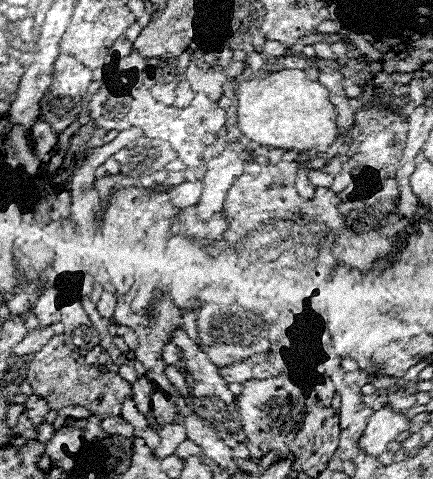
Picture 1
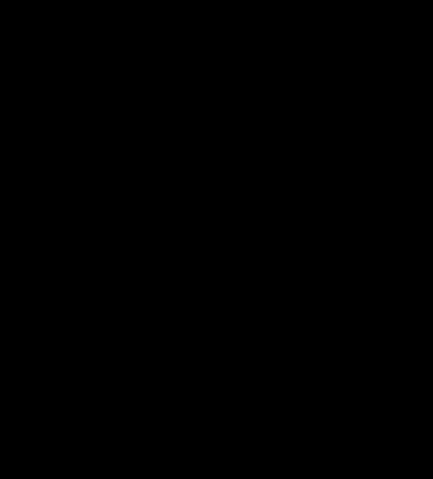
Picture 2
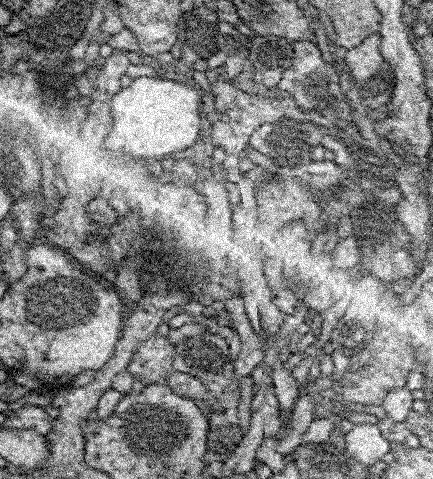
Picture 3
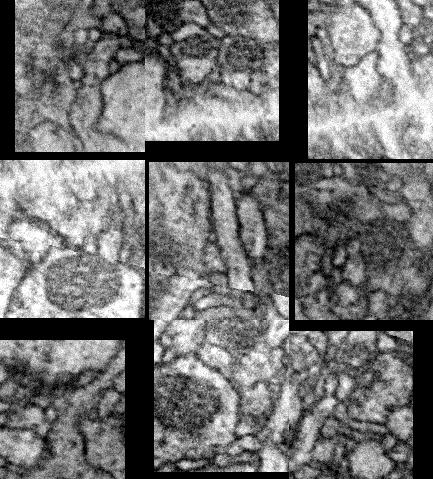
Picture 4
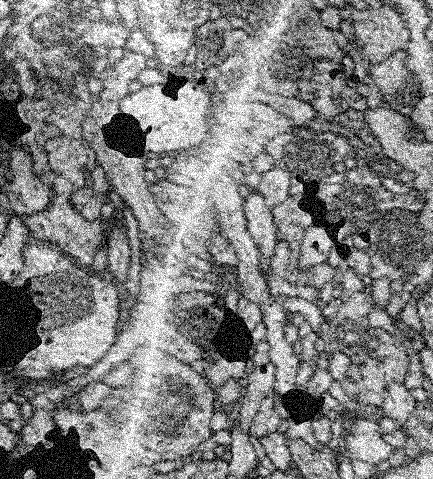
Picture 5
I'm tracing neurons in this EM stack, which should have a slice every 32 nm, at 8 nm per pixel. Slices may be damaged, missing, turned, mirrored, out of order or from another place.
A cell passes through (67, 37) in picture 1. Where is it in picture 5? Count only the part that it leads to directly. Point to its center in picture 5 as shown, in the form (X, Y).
(381, 32)

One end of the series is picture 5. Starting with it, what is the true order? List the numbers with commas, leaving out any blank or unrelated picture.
5, 4, 3, 1

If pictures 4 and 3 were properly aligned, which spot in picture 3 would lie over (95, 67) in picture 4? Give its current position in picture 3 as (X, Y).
(106, 83)

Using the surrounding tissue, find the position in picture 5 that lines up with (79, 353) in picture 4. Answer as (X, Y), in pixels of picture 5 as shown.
(66, 349)

